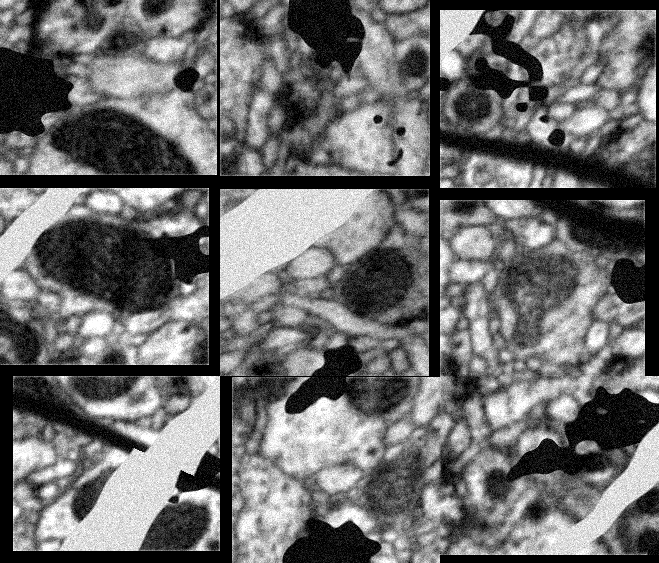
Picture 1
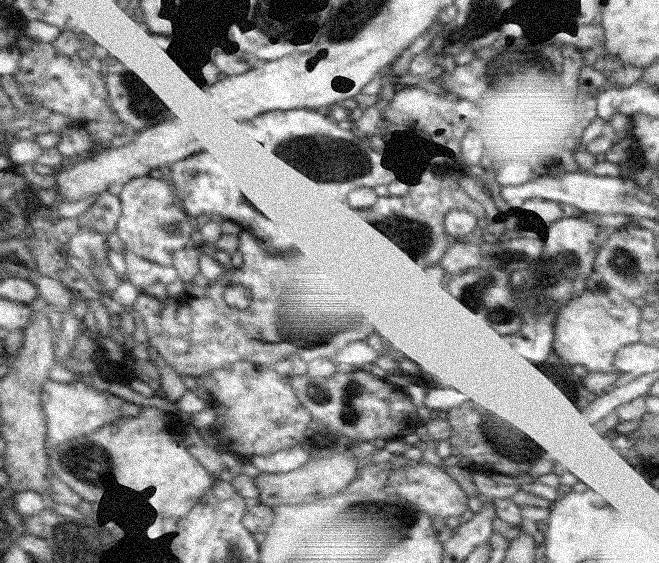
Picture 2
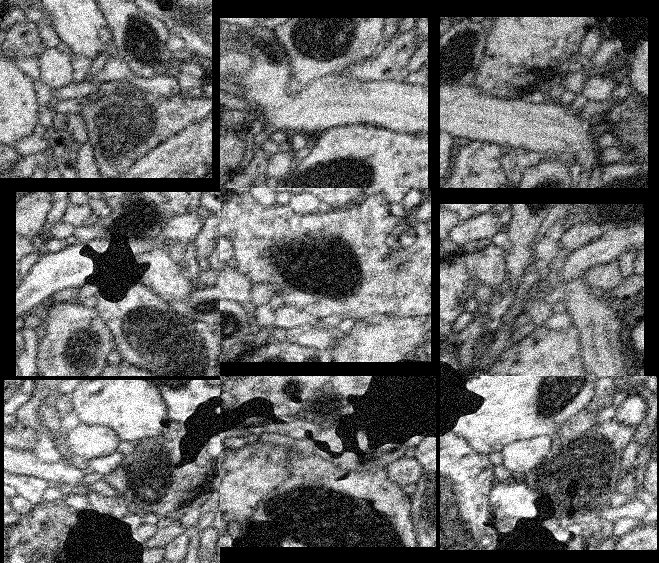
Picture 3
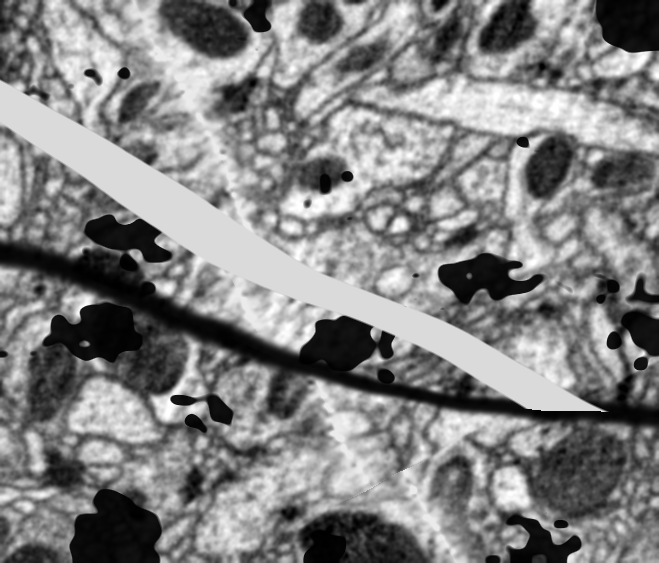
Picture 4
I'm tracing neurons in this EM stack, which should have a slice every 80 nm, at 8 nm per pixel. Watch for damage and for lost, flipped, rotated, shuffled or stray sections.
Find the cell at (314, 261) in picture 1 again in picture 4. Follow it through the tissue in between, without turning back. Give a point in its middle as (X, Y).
(99, 451)

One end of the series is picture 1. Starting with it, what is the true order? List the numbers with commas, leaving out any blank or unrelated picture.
1, 2, 3, 4

